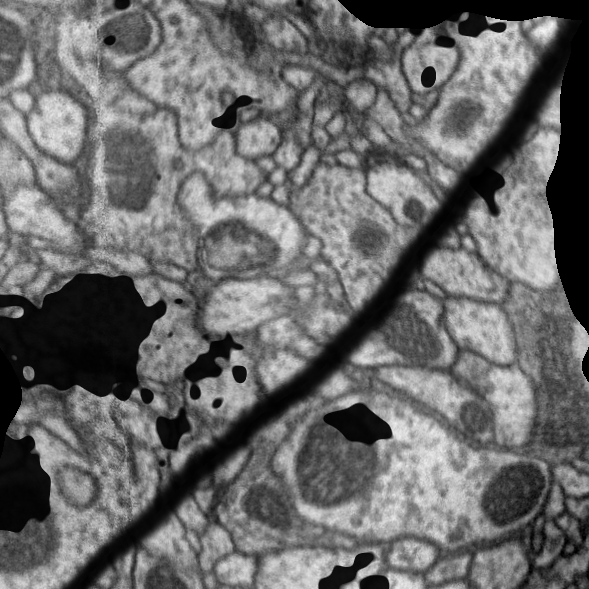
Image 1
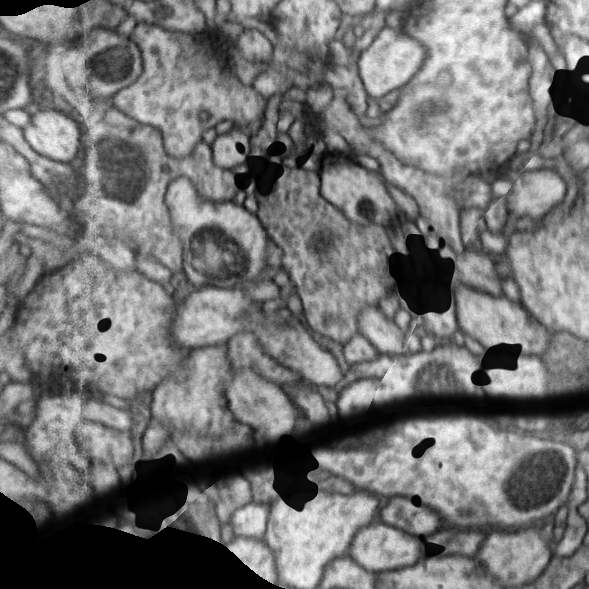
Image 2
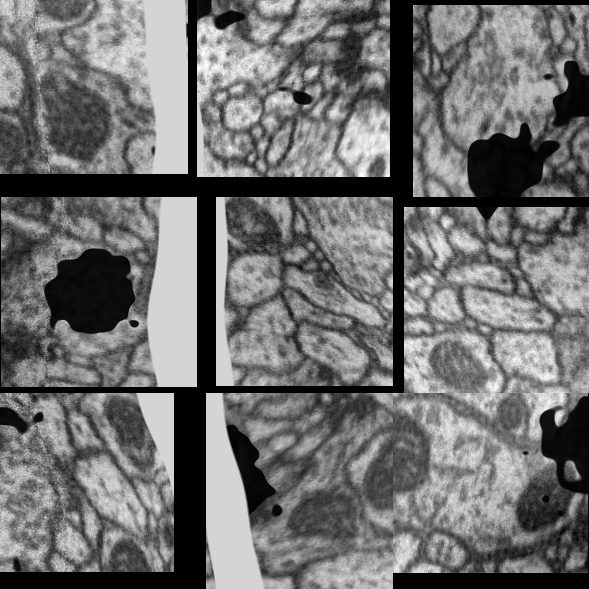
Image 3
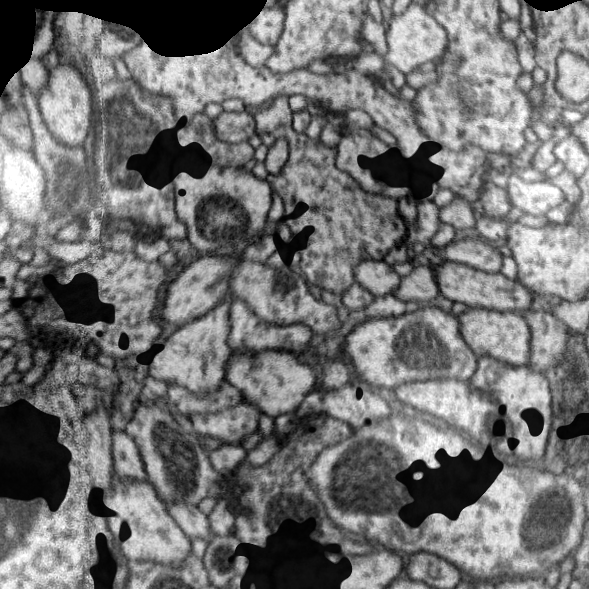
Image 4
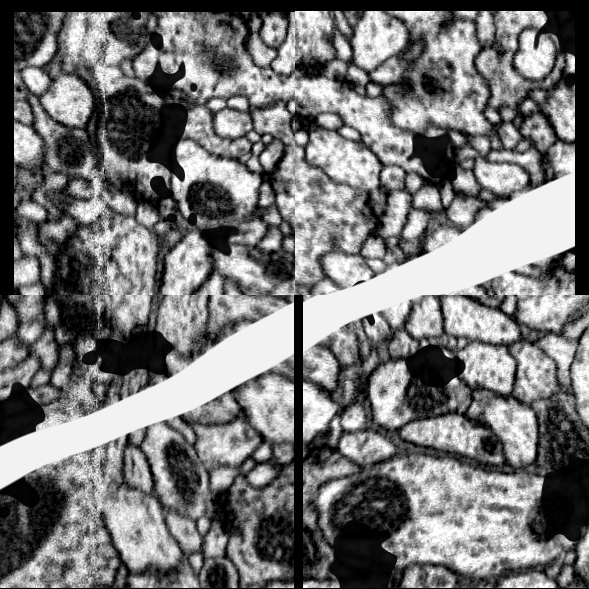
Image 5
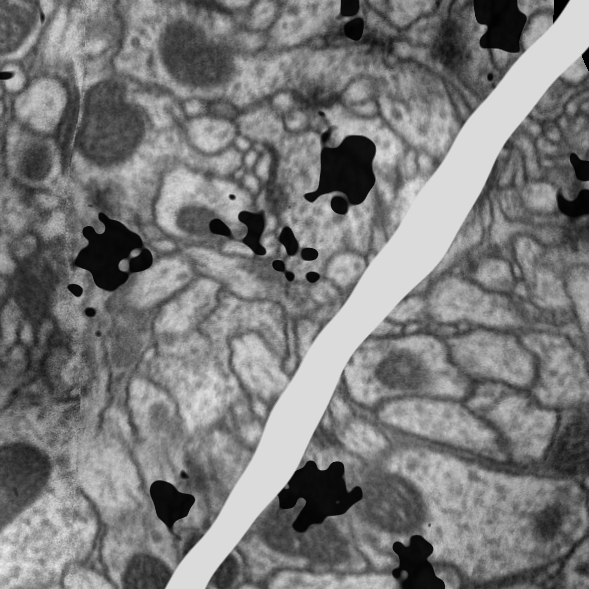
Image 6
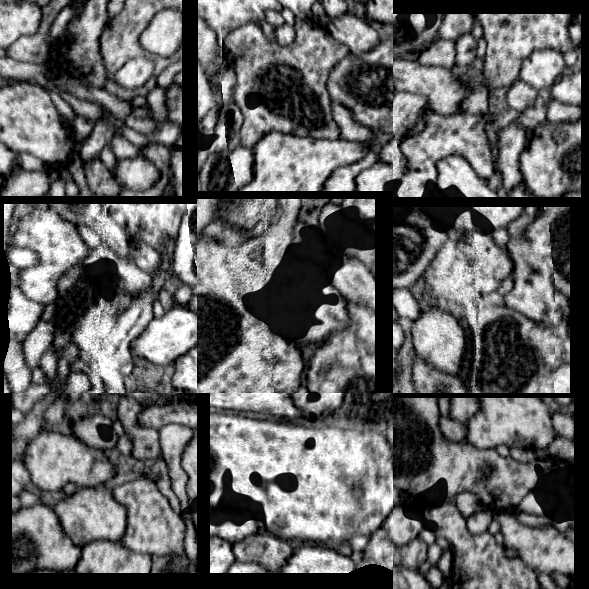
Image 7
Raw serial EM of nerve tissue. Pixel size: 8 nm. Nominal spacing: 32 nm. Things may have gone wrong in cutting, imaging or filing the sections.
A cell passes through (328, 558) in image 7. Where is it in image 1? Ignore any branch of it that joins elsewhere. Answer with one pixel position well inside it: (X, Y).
(495, 570)

